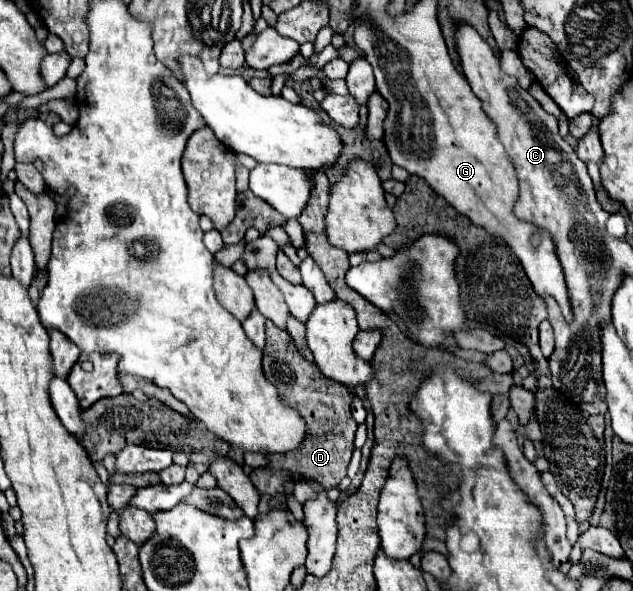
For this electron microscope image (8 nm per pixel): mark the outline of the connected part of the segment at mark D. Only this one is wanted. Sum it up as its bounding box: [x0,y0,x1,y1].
[250,320,358,514]

